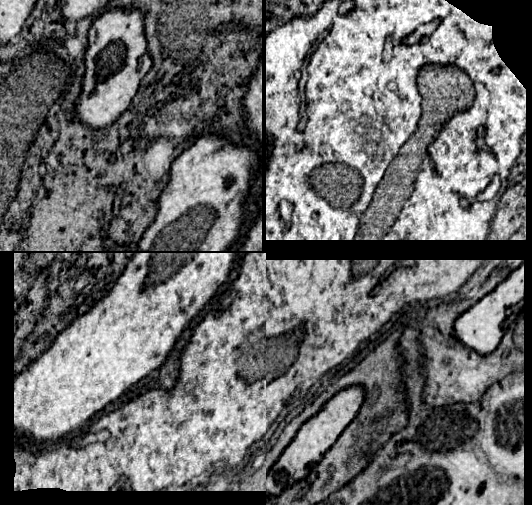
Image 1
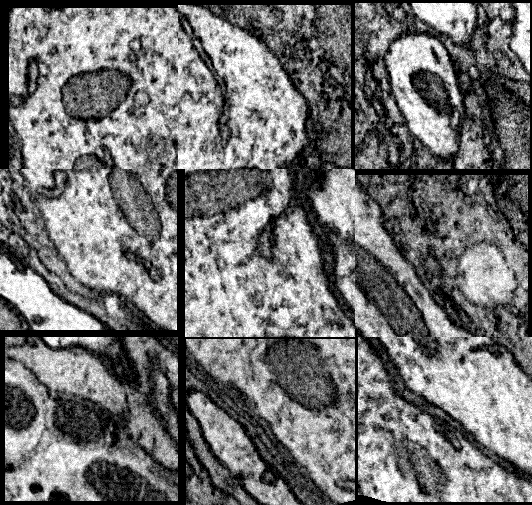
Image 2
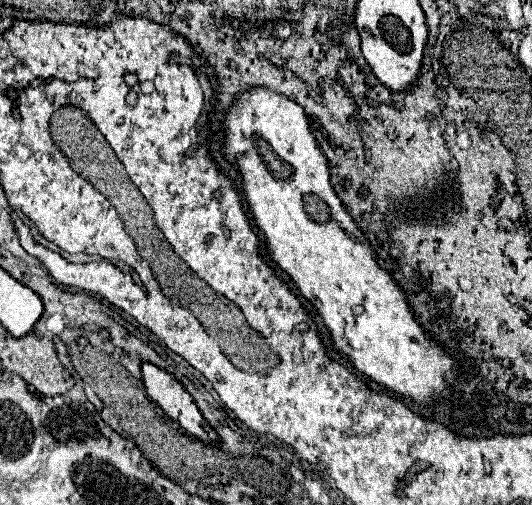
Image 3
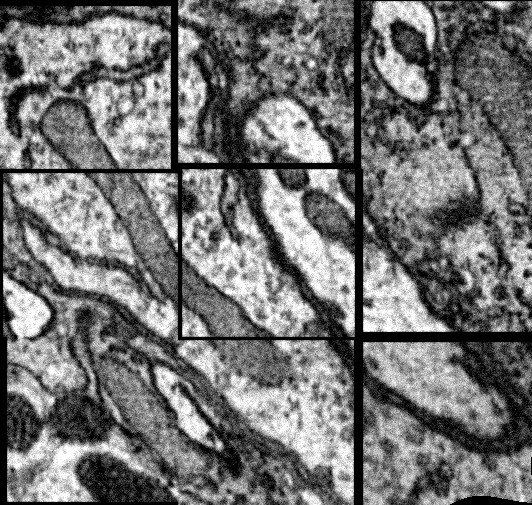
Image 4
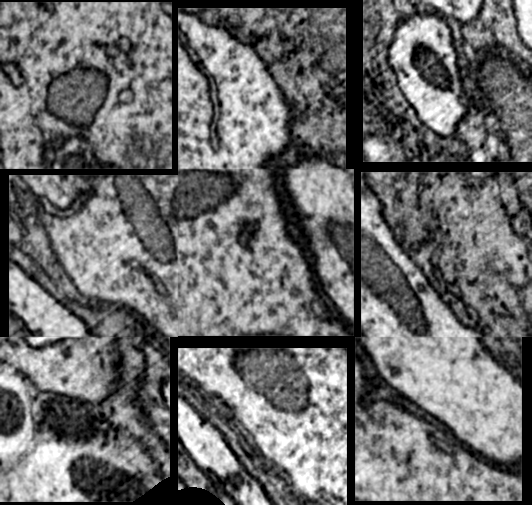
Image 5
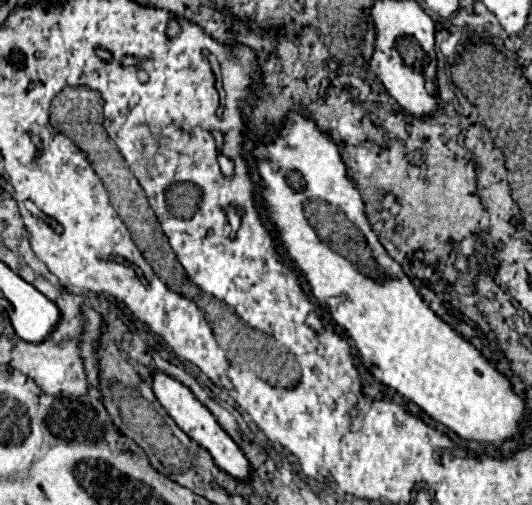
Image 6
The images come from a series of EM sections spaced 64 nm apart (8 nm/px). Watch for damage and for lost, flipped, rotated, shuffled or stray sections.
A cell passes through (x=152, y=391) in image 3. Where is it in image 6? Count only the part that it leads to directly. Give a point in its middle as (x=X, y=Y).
(x=193, y=419)

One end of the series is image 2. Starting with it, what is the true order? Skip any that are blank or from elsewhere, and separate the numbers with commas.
2, 5, 1, 6, 4, 3

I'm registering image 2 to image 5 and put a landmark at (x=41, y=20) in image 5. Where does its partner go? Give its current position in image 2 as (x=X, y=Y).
(x=56, y=26)

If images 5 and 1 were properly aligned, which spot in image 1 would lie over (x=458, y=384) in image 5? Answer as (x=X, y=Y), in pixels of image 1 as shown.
(x=76, y=374)

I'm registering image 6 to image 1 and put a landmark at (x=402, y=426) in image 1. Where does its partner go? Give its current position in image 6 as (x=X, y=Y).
(x=121, y=419)

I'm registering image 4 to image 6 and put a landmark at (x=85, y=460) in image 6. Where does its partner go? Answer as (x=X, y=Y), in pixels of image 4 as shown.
(x=91, y=457)

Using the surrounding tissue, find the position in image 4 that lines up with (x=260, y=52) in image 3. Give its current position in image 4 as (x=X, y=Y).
(x=259, y=46)

